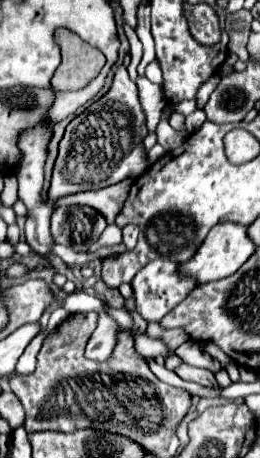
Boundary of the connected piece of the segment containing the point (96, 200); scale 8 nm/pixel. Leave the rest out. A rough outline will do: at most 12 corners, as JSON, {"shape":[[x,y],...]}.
{"shape":[[131,180],[69,194],[57,208],[73,204],[99,210],[113,224],[127,200]]}

